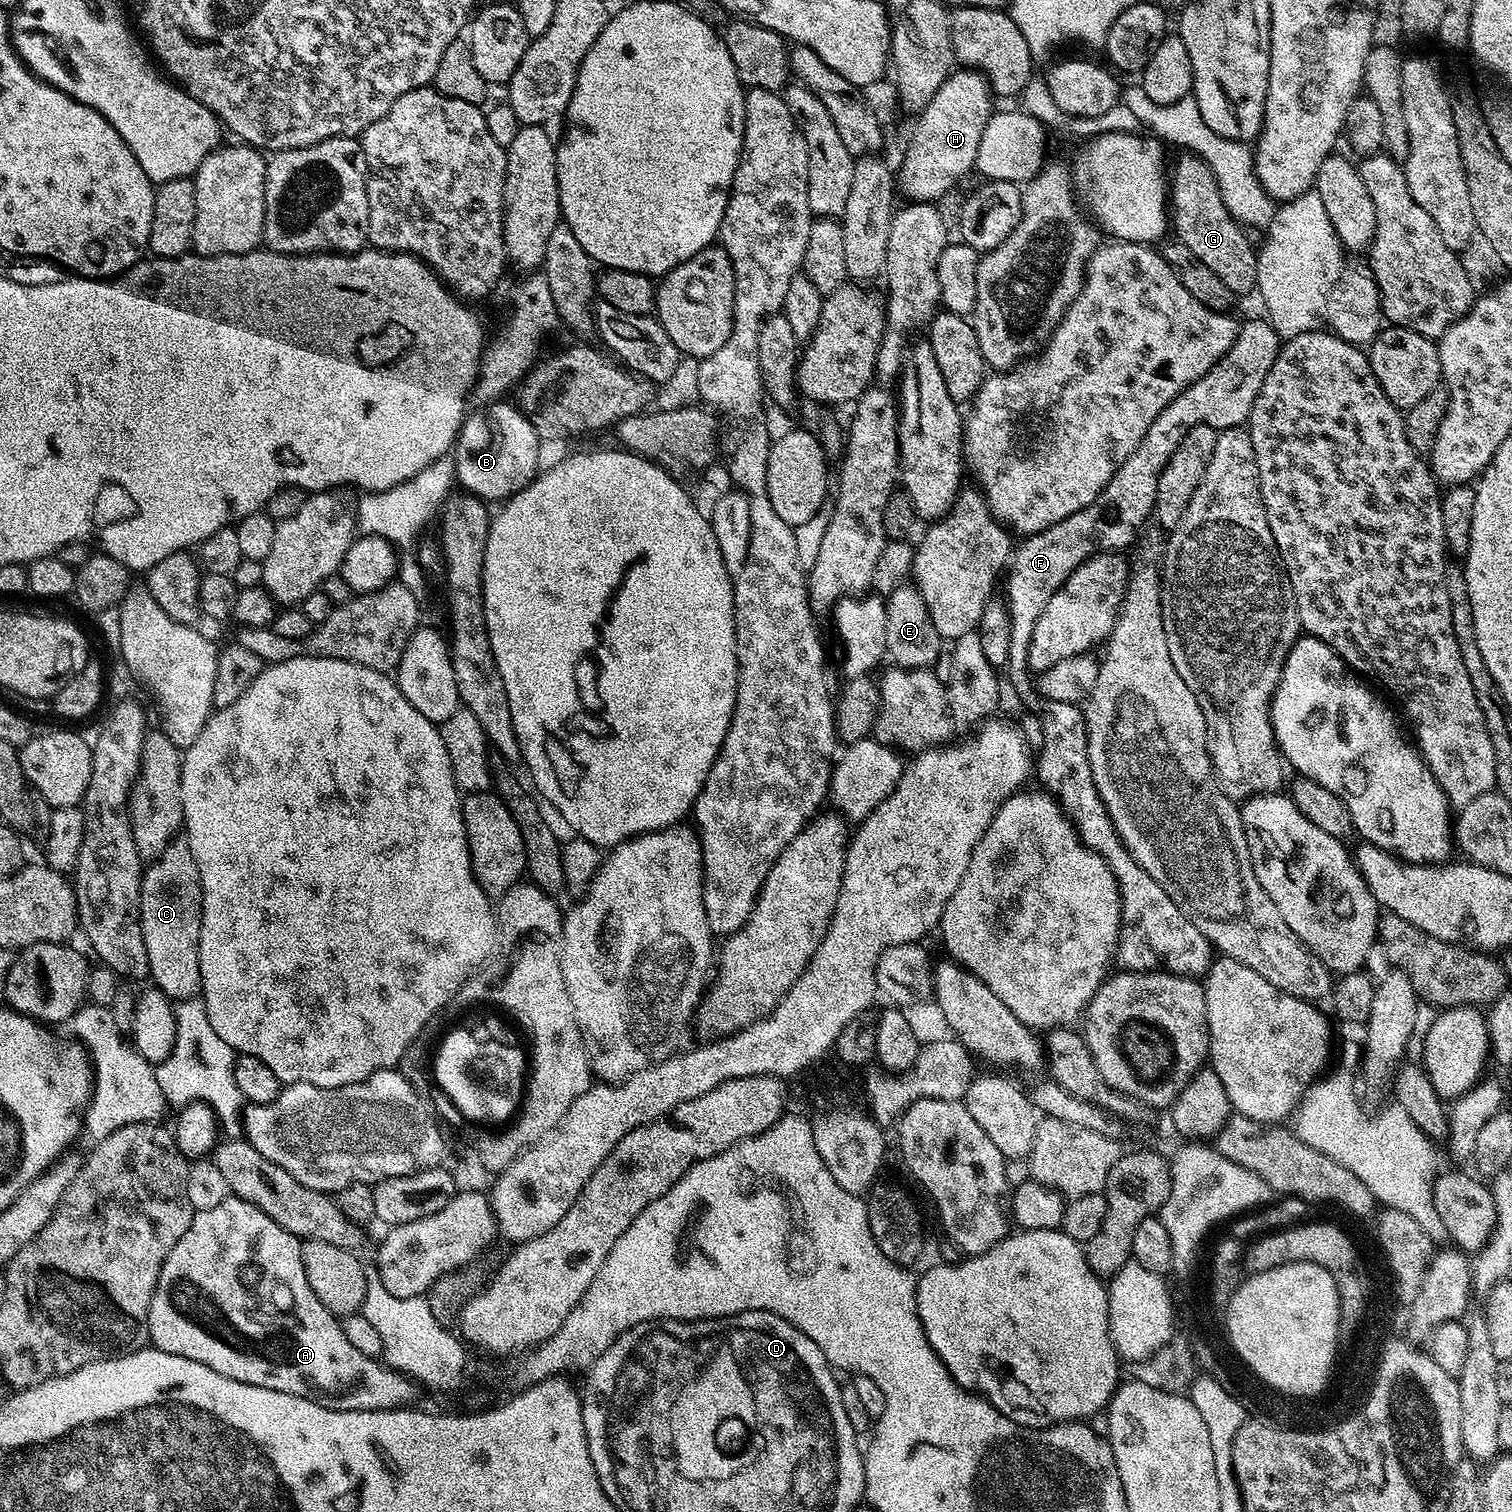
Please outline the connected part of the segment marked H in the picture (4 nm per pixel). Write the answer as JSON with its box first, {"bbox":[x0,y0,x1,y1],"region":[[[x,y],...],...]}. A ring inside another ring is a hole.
{"bbox":[898,70,994,202],"region":[[[956,70],[938,86],[938,94],[919,112],[904,161],[898,168],[898,188],[912,202],[940,202],[940,199],[976,167],[978,142],[982,142],[982,130],[994,111],[993,93],[987,80],[979,72]]]}

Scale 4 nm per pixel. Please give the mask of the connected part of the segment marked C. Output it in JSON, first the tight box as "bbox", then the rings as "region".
{"bbox":[140,838,203,1002],"region":[[[177,838],[168,845],[168,849],[159,858],[145,867],[140,891],[140,925],[142,926],[142,938],[146,942],[146,958],[150,958],[148,974],[151,983],[161,988],[174,1002],[191,1000],[201,995],[198,950],[202,930],[203,901],[198,862],[194,862],[194,854],[190,854],[187,839]]]}

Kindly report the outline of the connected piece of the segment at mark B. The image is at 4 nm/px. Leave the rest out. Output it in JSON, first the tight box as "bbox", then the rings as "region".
{"bbox":[454,402,542,502],"region":[[[508,402],[486,404],[469,411],[454,445],[457,485],[467,495],[485,502],[510,499],[514,493],[523,490],[542,468],[539,434],[519,406],[504,403]]]}

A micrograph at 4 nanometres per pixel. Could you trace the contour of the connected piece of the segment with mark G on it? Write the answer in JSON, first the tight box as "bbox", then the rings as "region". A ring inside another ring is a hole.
{"bbox":[1170,154,1258,294],"region":[[[1187,154],[1180,156],[1176,160],[1176,165],[1170,168],[1170,224],[1178,235],[1179,243],[1186,245],[1196,255],[1203,264],[1210,266],[1226,286],[1234,294],[1240,292],[1253,291],[1256,288],[1256,279],[1258,278],[1258,266],[1256,265],[1257,249],[1252,248],[1248,241],[1245,229],[1233,218],[1230,210],[1226,210],[1226,202],[1222,202],[1222,194],[1218,190],[1218,182],[1210,170],[1207,162],[1198,155]]]}

